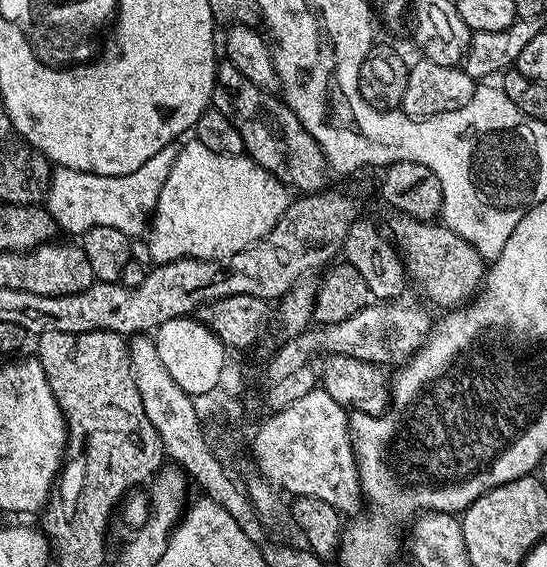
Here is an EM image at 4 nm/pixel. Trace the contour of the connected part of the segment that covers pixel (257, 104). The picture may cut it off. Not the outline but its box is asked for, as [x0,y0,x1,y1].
[213,61,327,193]

